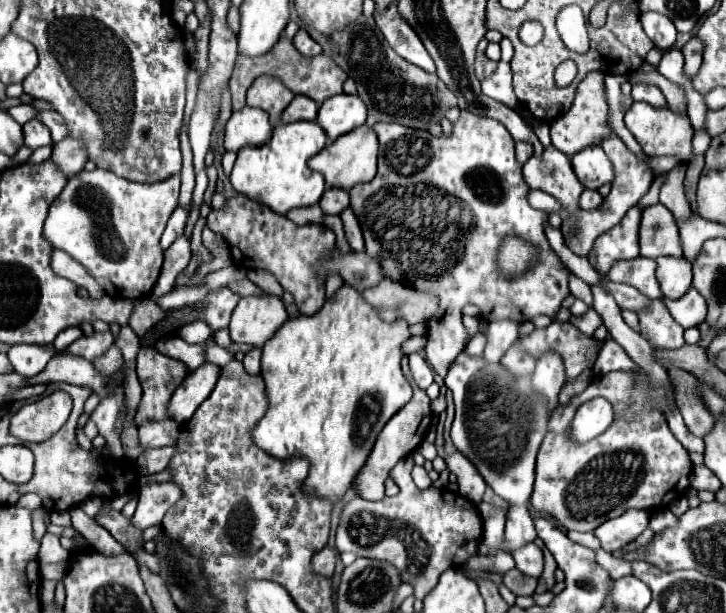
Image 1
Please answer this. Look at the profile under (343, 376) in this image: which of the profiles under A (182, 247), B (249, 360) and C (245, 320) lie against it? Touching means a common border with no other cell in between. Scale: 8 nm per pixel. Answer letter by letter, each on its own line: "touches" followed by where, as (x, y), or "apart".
A: apart
B: touches (260, 361)
C: touches (274, 333)

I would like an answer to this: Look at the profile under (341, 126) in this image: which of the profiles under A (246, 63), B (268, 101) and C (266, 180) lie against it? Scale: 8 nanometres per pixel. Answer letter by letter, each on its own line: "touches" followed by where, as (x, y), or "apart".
A: touches (330, 97)
B: apart
C: touches (324, 130)

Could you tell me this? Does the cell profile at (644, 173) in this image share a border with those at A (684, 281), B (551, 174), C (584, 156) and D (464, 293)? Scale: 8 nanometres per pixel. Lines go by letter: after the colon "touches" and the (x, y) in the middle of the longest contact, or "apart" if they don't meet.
A: apart
B: touches (556, 199)
C: touches (610, 160)
D: touches (534, 207)

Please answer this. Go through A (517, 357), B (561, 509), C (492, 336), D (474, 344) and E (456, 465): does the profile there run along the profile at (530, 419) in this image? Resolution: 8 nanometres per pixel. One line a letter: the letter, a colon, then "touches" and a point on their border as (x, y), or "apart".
A: touches (512, 374)
B: touches (535, 461)
C: touches (488, 362)
D: touches (470, 355)
E: touches (474, 466)

